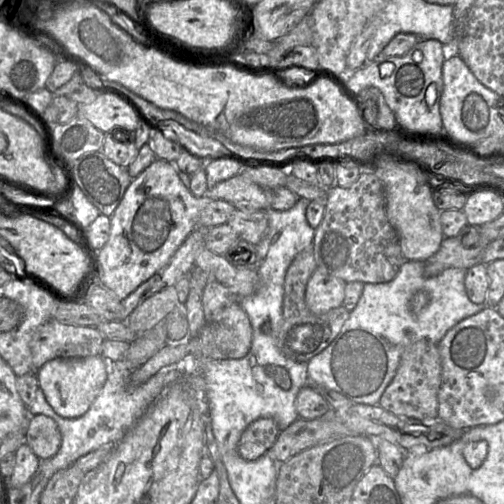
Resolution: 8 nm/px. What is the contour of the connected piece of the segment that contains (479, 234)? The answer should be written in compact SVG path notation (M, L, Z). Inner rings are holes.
M466 225L456 236L443 238L438 251L425 261L424 276L430 278L448 268L469 269L481 263L489 242L481 226Z

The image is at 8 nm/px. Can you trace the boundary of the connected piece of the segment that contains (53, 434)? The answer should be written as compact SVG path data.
M34 415L29 420L25 444L40 459L54 456L61 445L61 433L56 422L46 415Z

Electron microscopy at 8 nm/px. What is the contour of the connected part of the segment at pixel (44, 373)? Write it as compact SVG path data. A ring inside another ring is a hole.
M102 356L55 358L46 362L35 375L45 398L61 417L76 419L84 415L101 392L109 373L109 363Z

